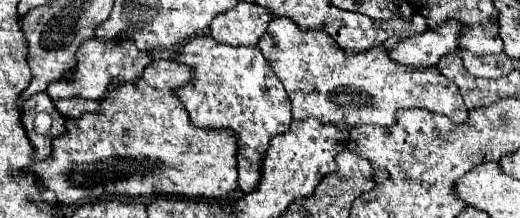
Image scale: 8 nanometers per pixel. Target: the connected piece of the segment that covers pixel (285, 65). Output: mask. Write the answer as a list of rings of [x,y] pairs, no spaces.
[[[277,18],[269,24],[267,32],[259,40],[259,50],[279,74],[289,100],[293,104],[293,118],[307,120],[317,118],[321,122],[335,124],[375,124],[391,126],[397,120],[399,110],[423,108],[443,114],[453,122],[467,120],[467,108],[459,88],[441,76],[437,66],[411,68],[389,58],[383,44],[365,52],[347,54],[327,32],[315,28],[305,30],[295,20]]]

